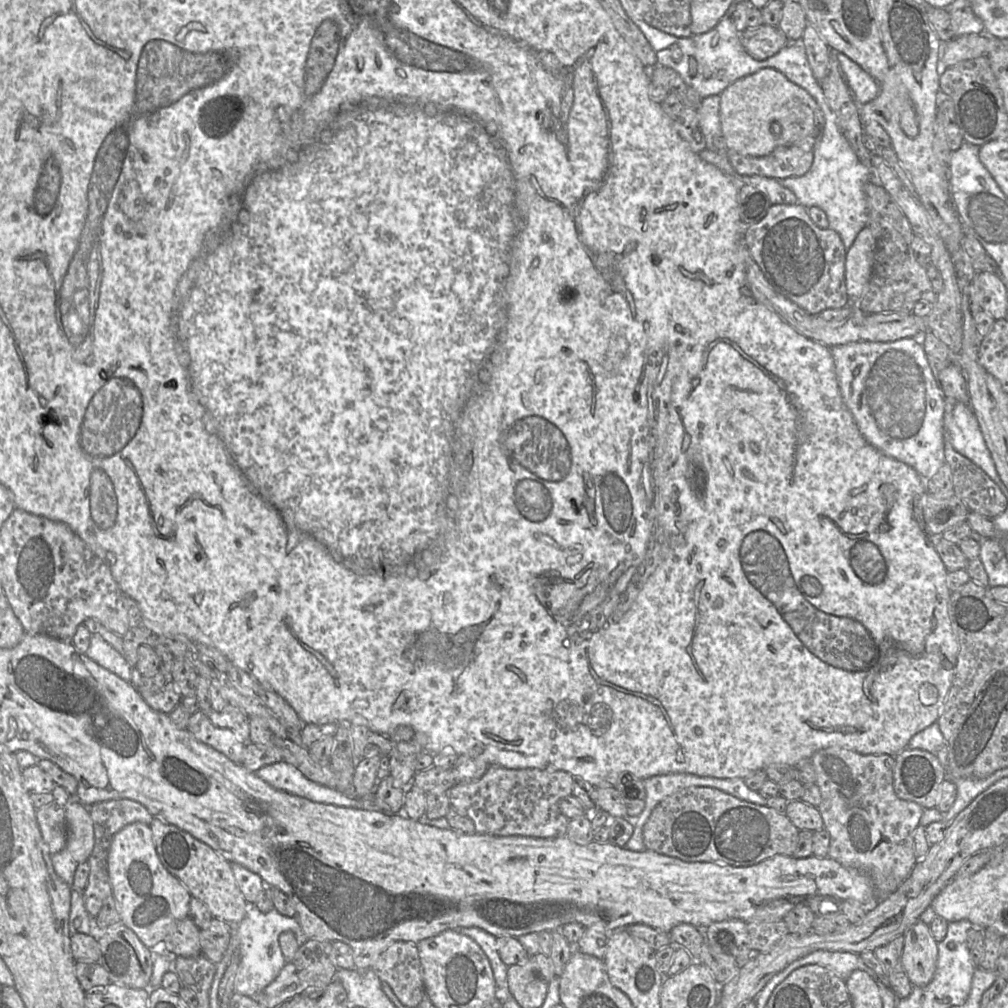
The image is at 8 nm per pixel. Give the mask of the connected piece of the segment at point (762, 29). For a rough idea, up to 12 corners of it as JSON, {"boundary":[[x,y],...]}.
{"boundary":[[778,27],[745,29],[739,40],[756,60],[772,57],[789,43]]}

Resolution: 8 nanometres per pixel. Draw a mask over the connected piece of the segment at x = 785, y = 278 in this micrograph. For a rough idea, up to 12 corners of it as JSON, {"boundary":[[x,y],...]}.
{"boundary":[[807,209],[744,232],[765,279],[811,314],[850,305],[846,249]]}

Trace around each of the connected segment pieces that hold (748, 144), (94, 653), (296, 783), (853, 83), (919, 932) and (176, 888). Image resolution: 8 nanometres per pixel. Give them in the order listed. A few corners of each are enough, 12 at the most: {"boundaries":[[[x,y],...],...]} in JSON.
{"boundaries":[[[773,68],[720,95],[727,151],[813,150],[824,117]],[[91,635],[85,654],[126,682],[132,667],[99,635]],[[280,761],[255,772],[271,787],[314,803],[377,810],[307,779]],[[843,53],[835,55],[855,101],[874,100],[880,84]],[[918,920],[903,935],[902,965],[913,987],[933,978],[938,943]],[[150,825],[113,836],[108,872],[122,923],[148,948],[189,915]]]}

